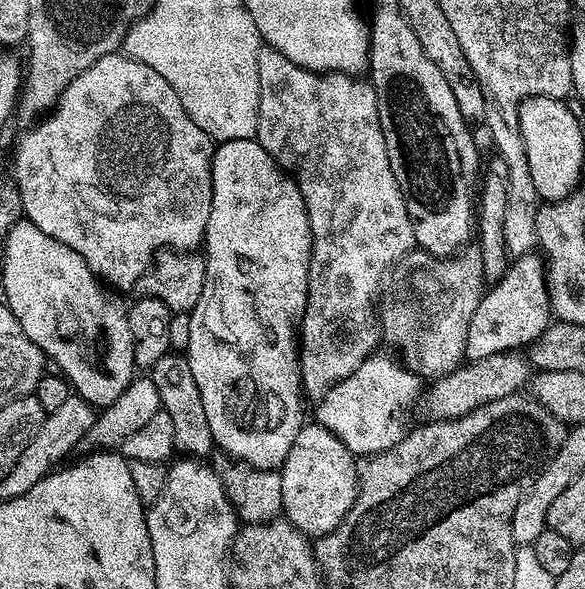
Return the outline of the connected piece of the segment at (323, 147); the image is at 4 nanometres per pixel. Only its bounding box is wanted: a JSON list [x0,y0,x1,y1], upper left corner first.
[257,46,415,401]

